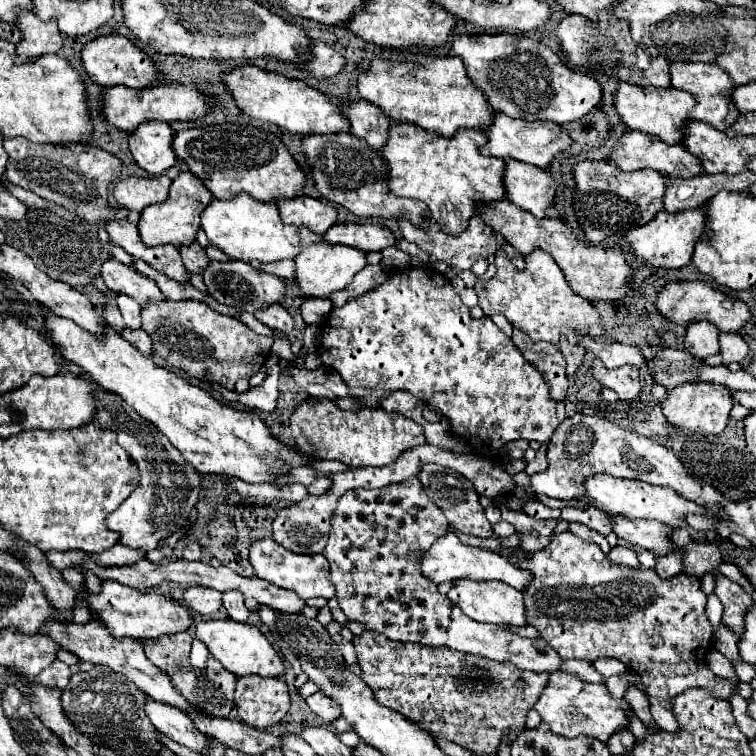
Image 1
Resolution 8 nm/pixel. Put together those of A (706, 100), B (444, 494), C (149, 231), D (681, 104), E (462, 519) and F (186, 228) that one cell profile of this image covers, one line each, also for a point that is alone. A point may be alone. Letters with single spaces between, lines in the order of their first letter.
A
B E
C F
D

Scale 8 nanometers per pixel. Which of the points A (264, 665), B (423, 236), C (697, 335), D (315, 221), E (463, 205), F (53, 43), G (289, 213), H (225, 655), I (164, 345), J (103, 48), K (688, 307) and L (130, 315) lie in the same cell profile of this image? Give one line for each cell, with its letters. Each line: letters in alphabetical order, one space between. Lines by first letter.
A H
B
C
D G
E
F
I
J
K
L

